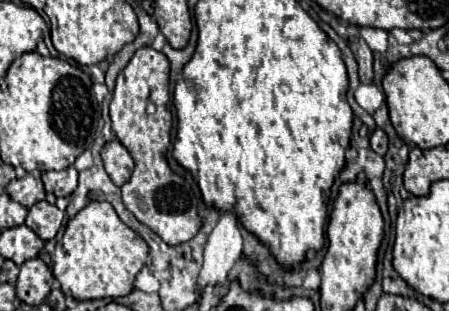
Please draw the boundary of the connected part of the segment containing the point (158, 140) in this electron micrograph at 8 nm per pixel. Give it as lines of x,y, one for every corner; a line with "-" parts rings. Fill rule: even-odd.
141,47
129,65
119,73
109,105
111,125
117,139
129,149
135,169
131,179
121,187
125,207
137,217
139,223
147,225
167,245
181,245
197,235
203,225
199,215
199,189
197,199
185,181
175,175
167,163
167,152
171,146
171,102
169,82
169,59
153,47

